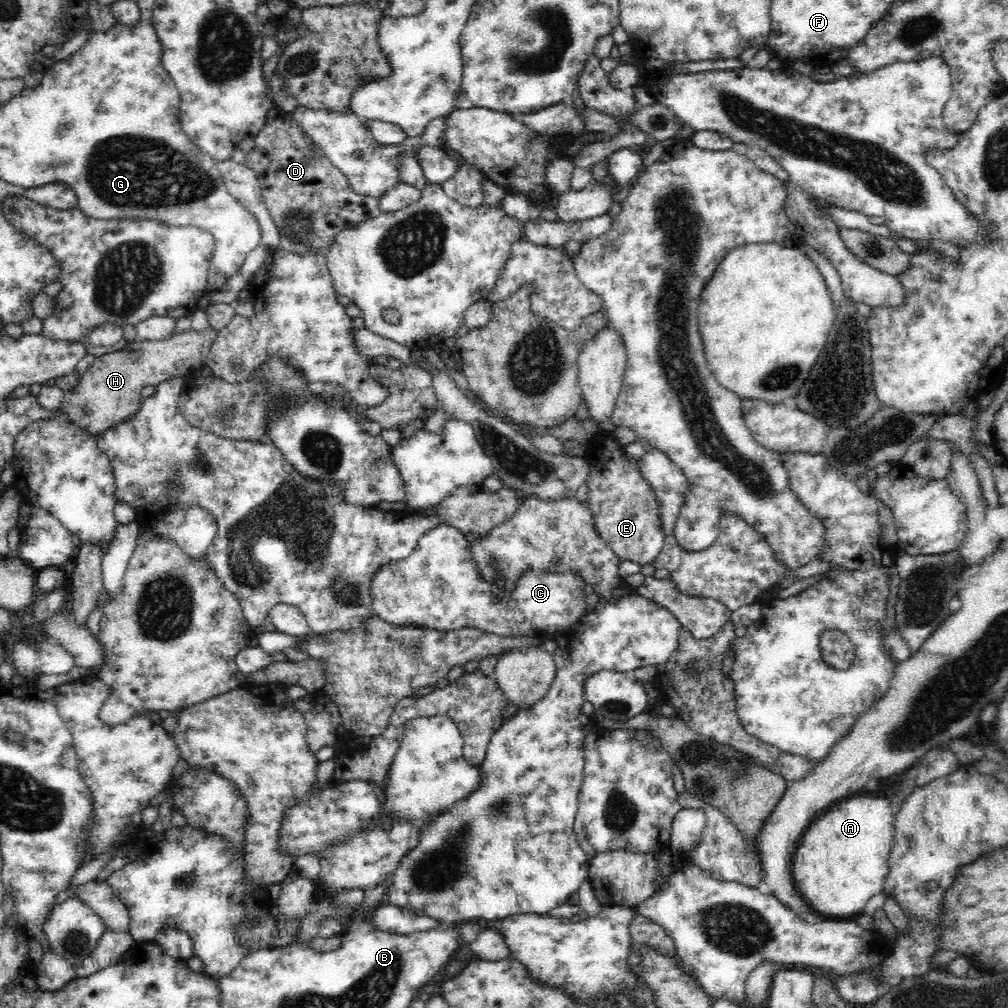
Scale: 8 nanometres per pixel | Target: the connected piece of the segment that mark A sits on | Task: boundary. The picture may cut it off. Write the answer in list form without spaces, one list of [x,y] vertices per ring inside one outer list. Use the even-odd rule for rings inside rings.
[[[859,792],[834,804],[810,824],[794,852],[792,876],[796,890],[811,910],[818,915],[824,914],[828,919],[856,918],[870,898],[883,892],[885,878],[890,870],[889,854],[895,832],[893,822],[891,803],[885,796]]]

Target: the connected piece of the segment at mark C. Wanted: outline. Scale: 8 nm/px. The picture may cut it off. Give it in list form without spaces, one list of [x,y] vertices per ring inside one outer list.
[[[440,524],[426,531],[418,539],[416,548],[410,553],[410,556],[404,560],[390,561],[378,569],[370,583],[371,608],[374,608],[374,612],[379,618],[388,624],[397,626],[432,628],[440,631],[472,626],[492,635],[502,637],[526,636],[538,638],[541,641],[558,630],[568,630],[584,616],[586,596],[584,596],[582,589],[585,584],[577,570],[570,570],[564,574],[526,570],[518,578],[511,599],[508,602],[503,602],[500,599],[494,603],[491,601],[490,593],[492,584],[478,576],[470,545],[465,533],[453,526]]]

